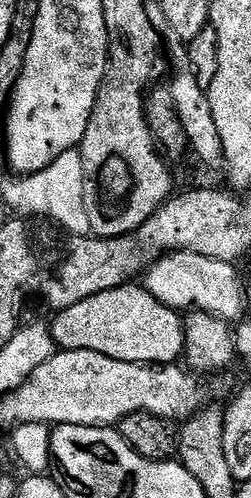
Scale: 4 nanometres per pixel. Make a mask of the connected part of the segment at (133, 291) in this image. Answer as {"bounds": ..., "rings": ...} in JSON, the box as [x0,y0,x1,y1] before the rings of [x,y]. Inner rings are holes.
{"bounds":[51,283,185,365],"rings":[[[137,283],[120,285],[118,289],[91,295],[91,299],[83,299],[83,303],[75,303],[75,307],[62,309],[54,317],[57,318],[51,321],[53,343],[61,351],[99,351],[99,355],[136,365],[172,365],[182,360],[185,351],[185,322],[182,314],[159,303],[159,299],[152,297],[148,289]]]}

